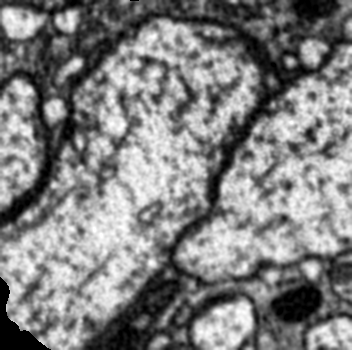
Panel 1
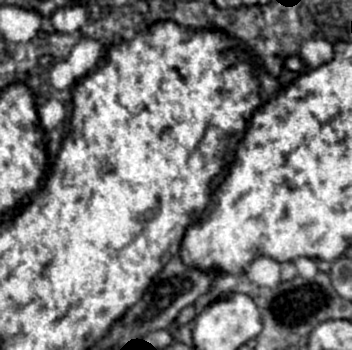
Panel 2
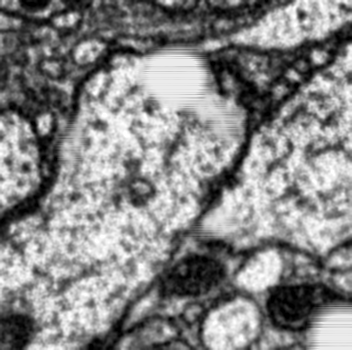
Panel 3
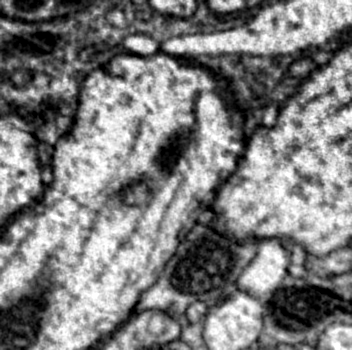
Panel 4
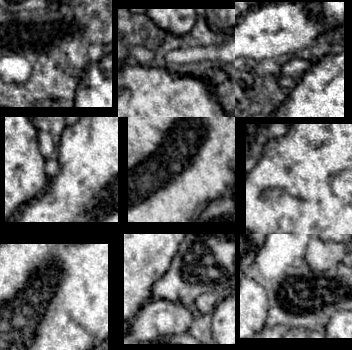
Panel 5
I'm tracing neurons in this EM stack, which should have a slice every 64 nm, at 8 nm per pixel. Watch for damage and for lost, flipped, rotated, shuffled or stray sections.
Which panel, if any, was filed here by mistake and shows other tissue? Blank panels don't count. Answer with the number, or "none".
none

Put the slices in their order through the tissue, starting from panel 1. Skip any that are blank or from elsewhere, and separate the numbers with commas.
1, 2, 3, 4, 5

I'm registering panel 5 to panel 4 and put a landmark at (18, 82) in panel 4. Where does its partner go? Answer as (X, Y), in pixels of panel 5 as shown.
(12, 72)

